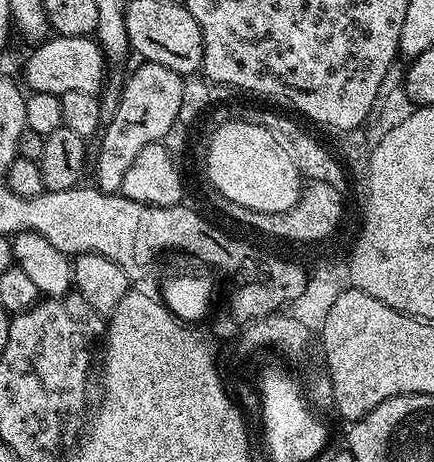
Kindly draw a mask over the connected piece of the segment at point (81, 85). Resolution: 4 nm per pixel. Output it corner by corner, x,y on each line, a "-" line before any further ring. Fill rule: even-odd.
55,35
44,39
32,51
35,52
28,57
27,64
23,67
22,82
28,92
53,93
62,97
65,93
73,93
73,89
90,95
99,95
104,90
105,60
103,50
94,38
86,35
81,37

